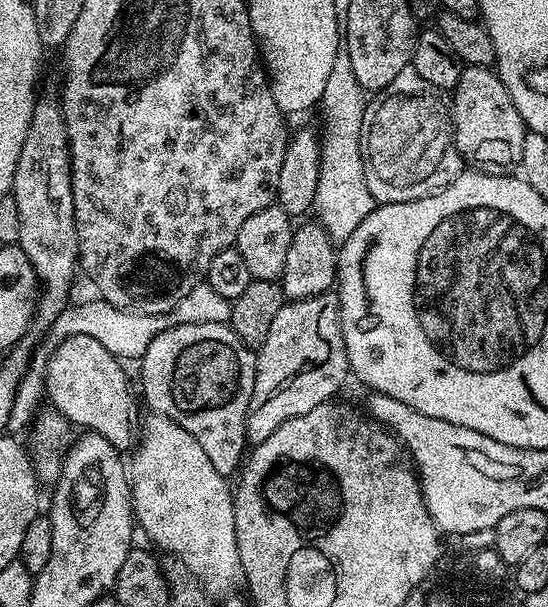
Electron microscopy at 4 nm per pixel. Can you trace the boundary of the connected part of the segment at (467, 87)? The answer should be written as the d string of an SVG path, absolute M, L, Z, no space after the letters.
M464 66L450 104L453 146L465 161L471 162L467 164L485 174L506 174L519 166L521 144L525 144L529 131L521 120L521 112L517 112L517 104L513 104L505 84L492 67Z

